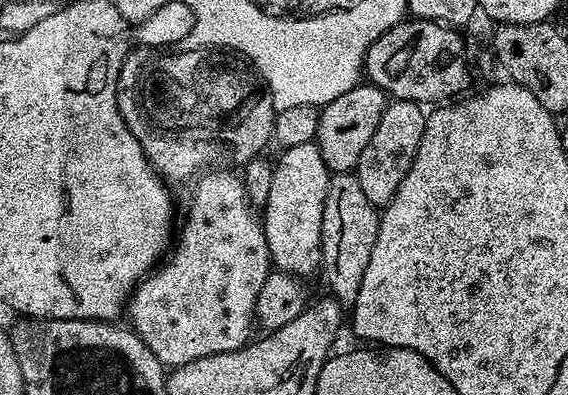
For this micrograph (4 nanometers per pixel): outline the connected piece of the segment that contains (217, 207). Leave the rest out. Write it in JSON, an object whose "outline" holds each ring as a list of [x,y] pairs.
{"outline":[[[128,54],[119,73],[117,104],[121,116],[139,139],[145,156],[164,182],[176,184],[175,182],[187,182],[196,177],[191,182],[187,215],[183,218],[183,227],[180,230],[178,227],[173,249],[166,255],[165,261],[156,265],[136,286],[125,307],[126,313],[131,313],[130,329],[138,334],[139,339],[155,353],[164,367],[174,368],[193,360],[201,360],[205,356],[233,352],[252,341],[251,325],[254,327],[257,322],[255,305],[261,296],[261,288],[273,269],[273,263],[263,231],[263,219],[247,198],[242,177],[231,170],[215,166],[219,162],[219,150],[213,143],[199,140],[191,146],[191,142],[163,142],[163,138],[147,138],[147,134],[143,134],[143,126],[139,126],[139,118],[135,118],[135,102],[131,102],[131,86],[135,86],[135,62],[139,62],[139,58],[132,58]]]}

